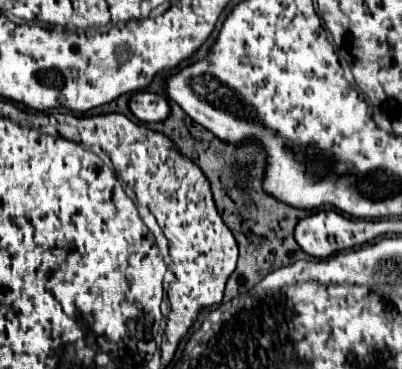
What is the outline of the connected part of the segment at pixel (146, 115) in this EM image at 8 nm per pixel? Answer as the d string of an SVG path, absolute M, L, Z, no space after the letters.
M137 92L129 98L129 110L141 122L159 122L167 118L169 104L163 96L151 92Z

